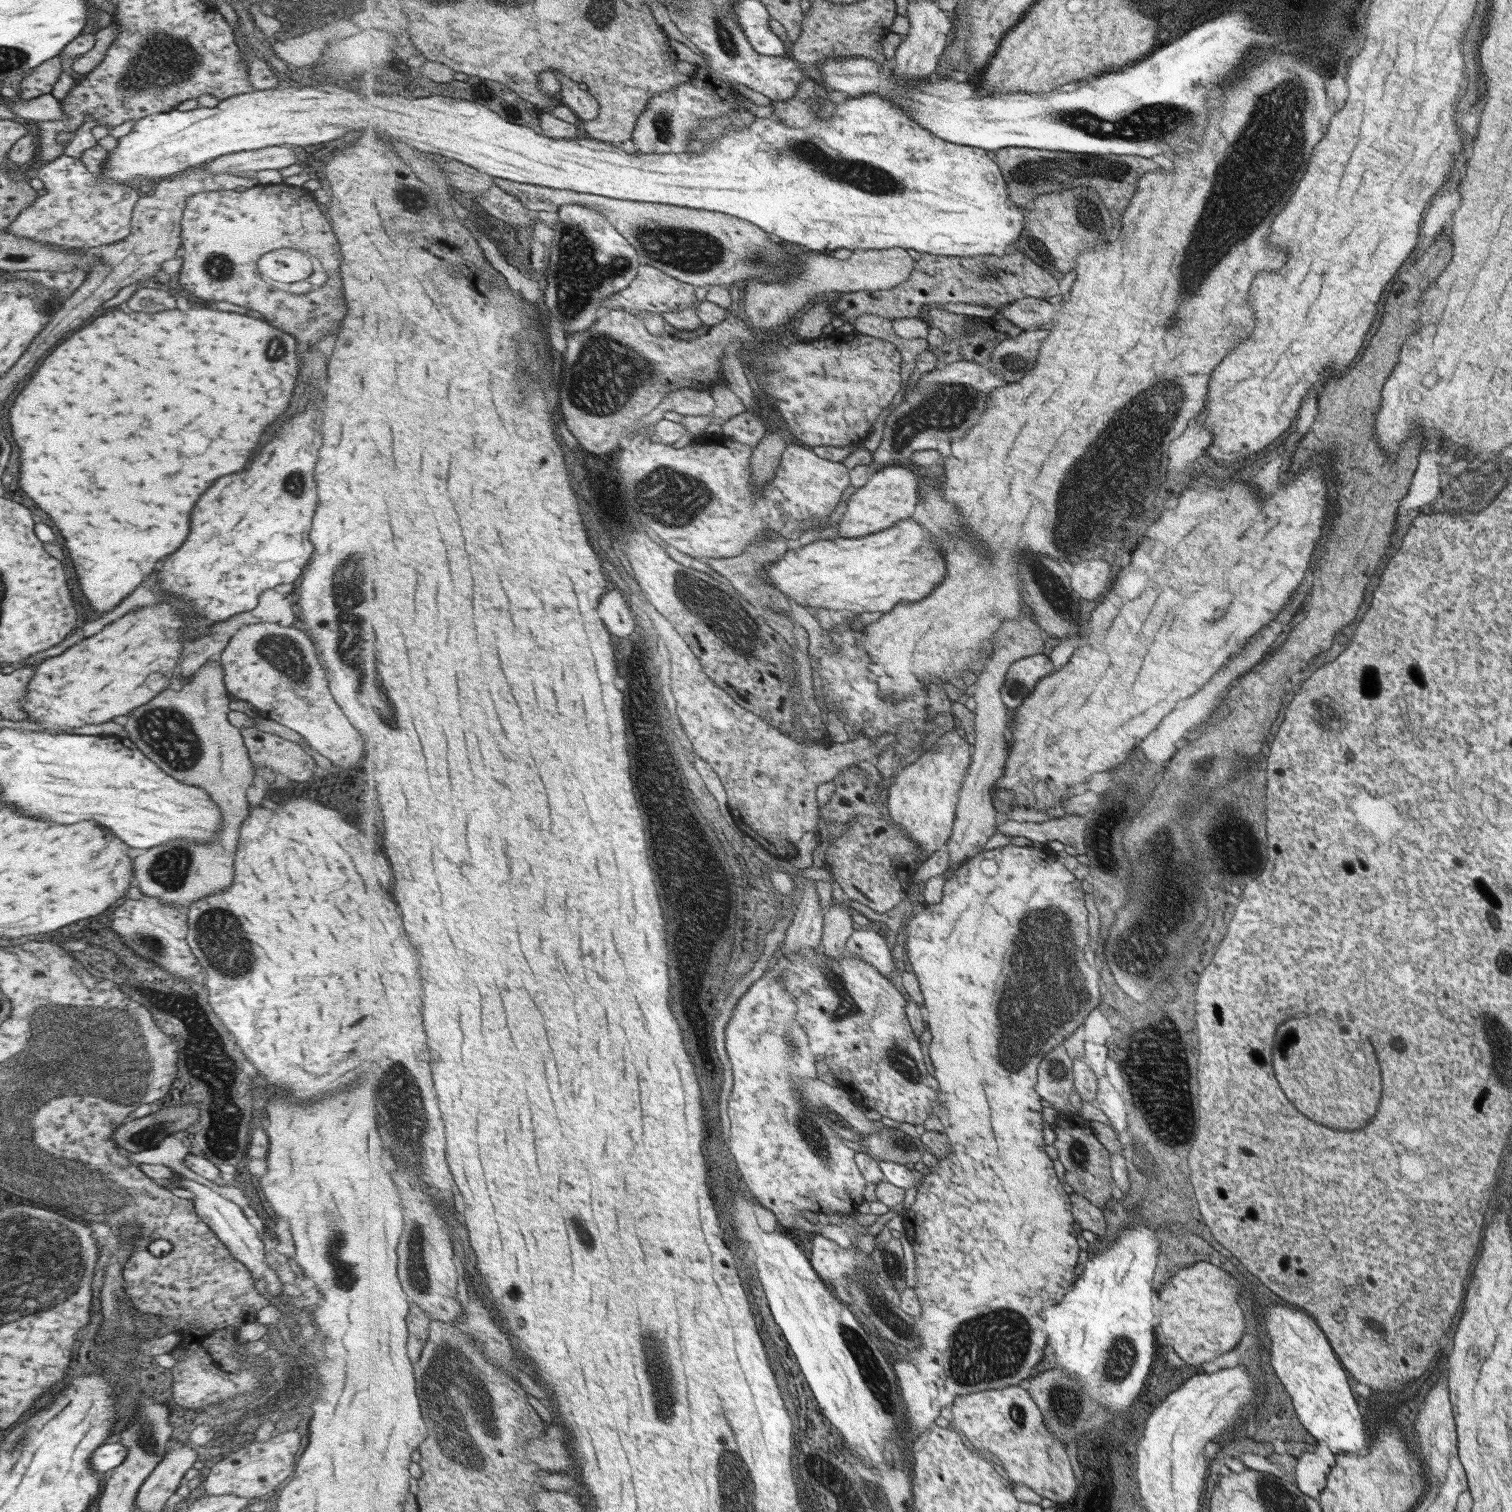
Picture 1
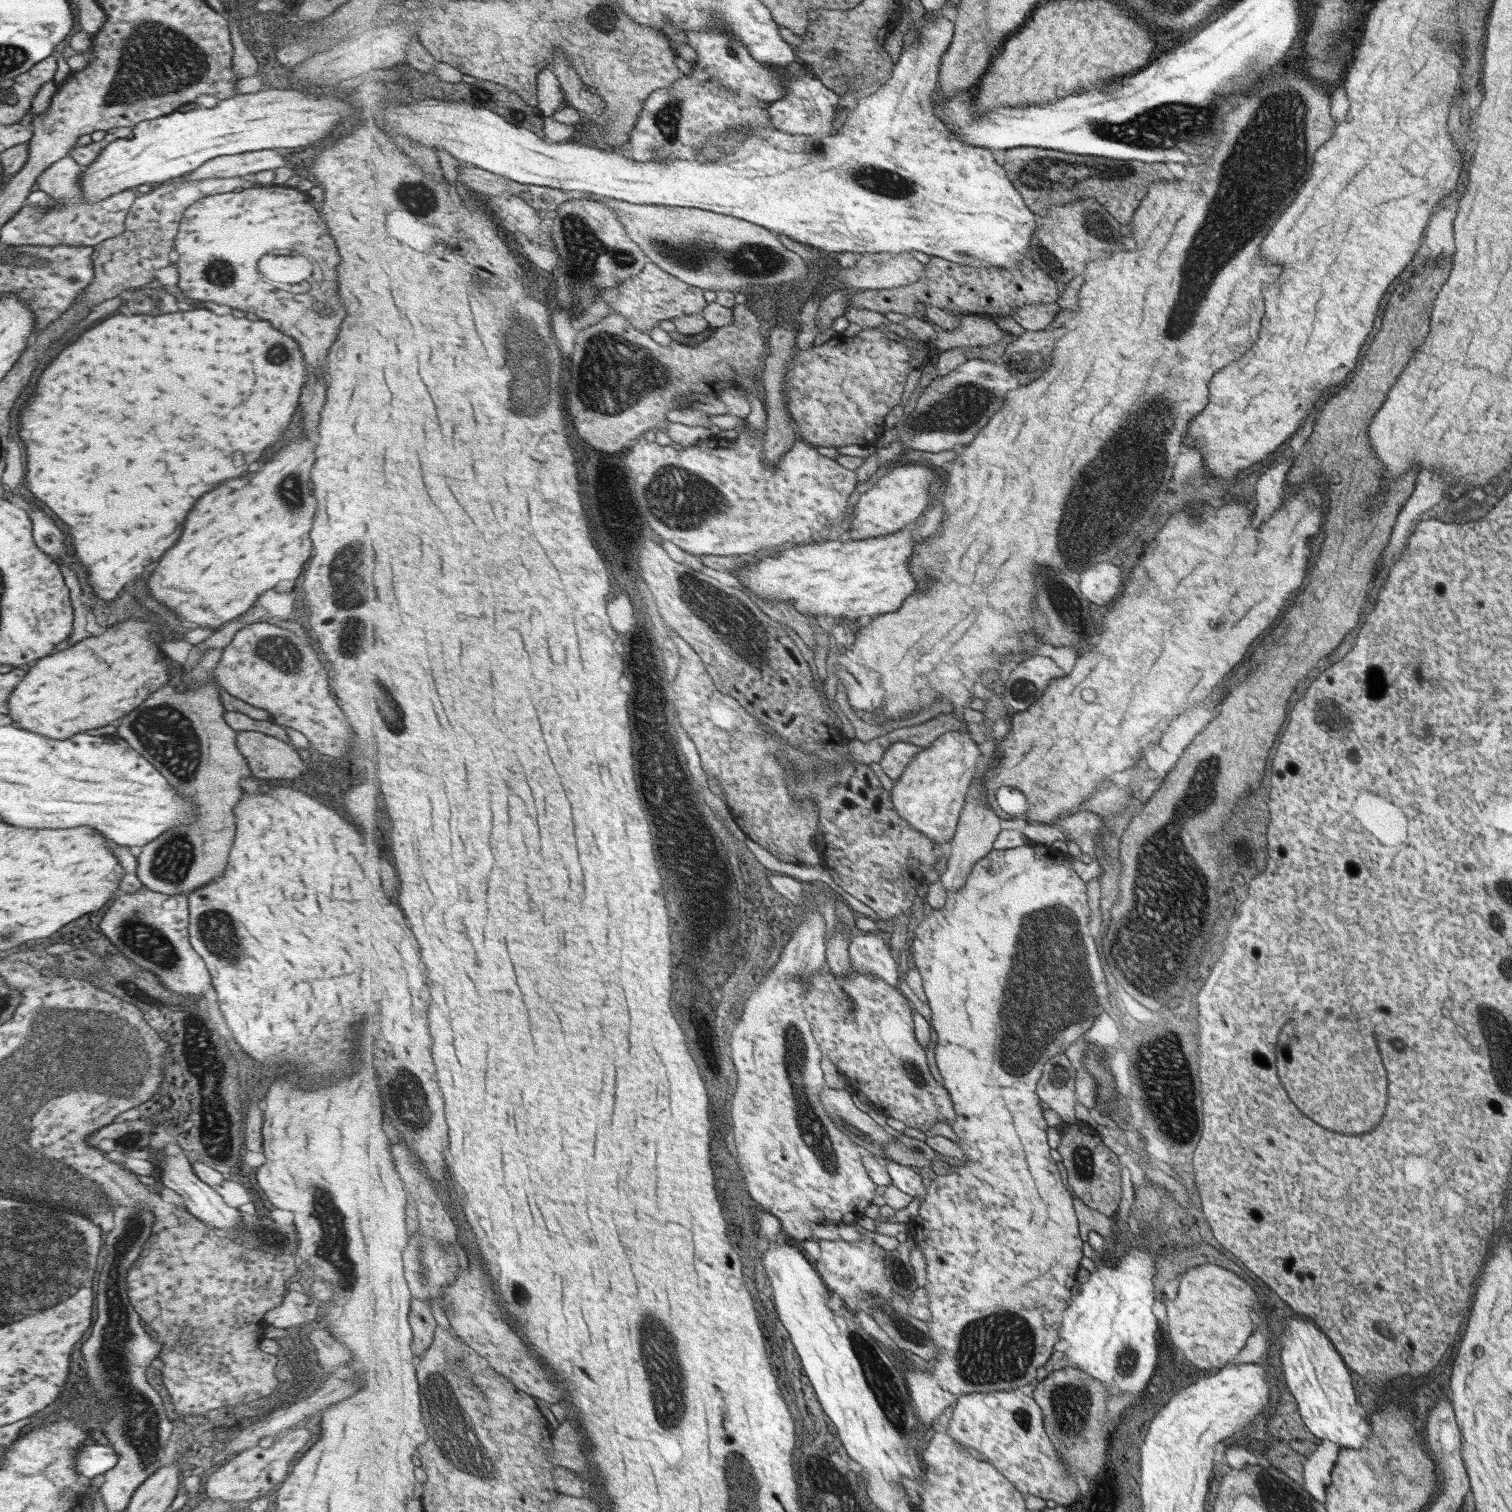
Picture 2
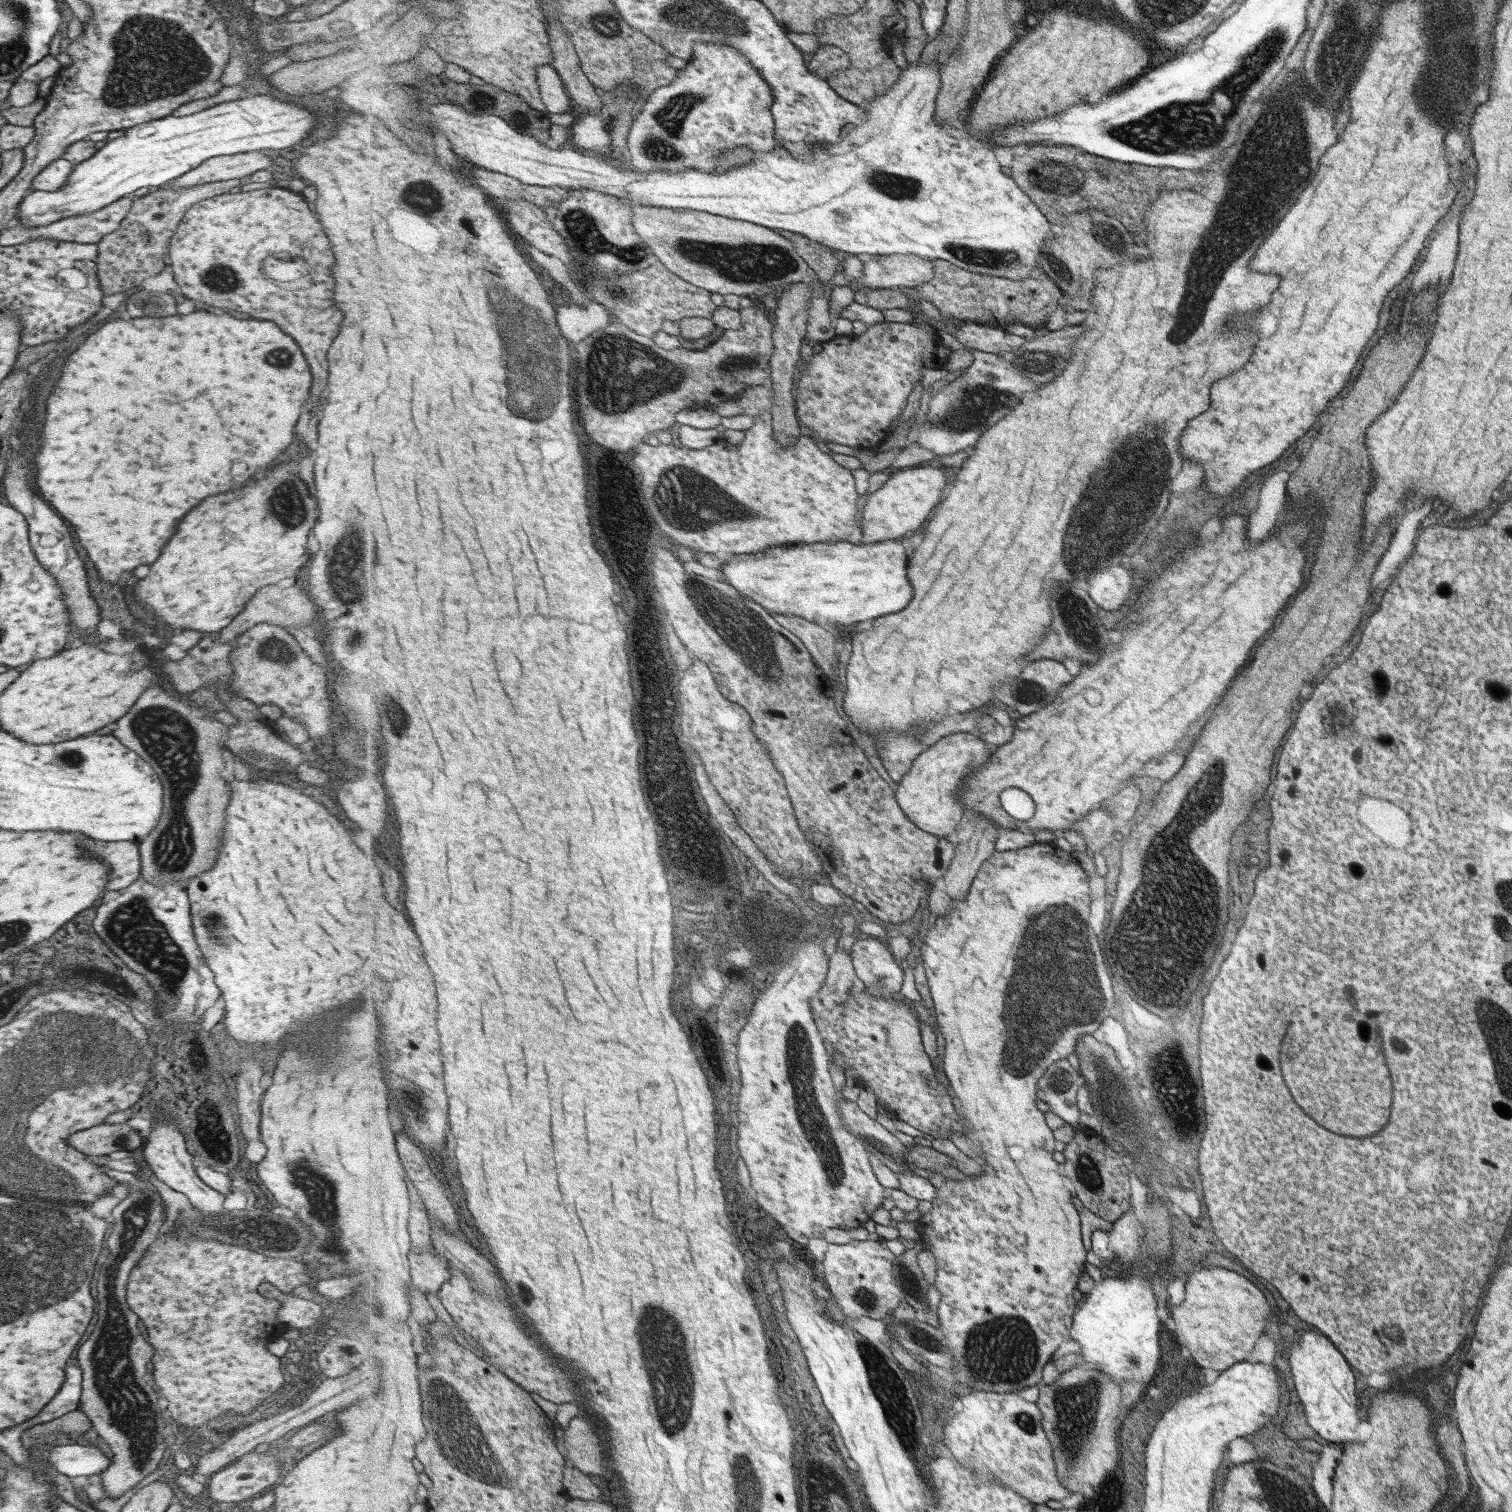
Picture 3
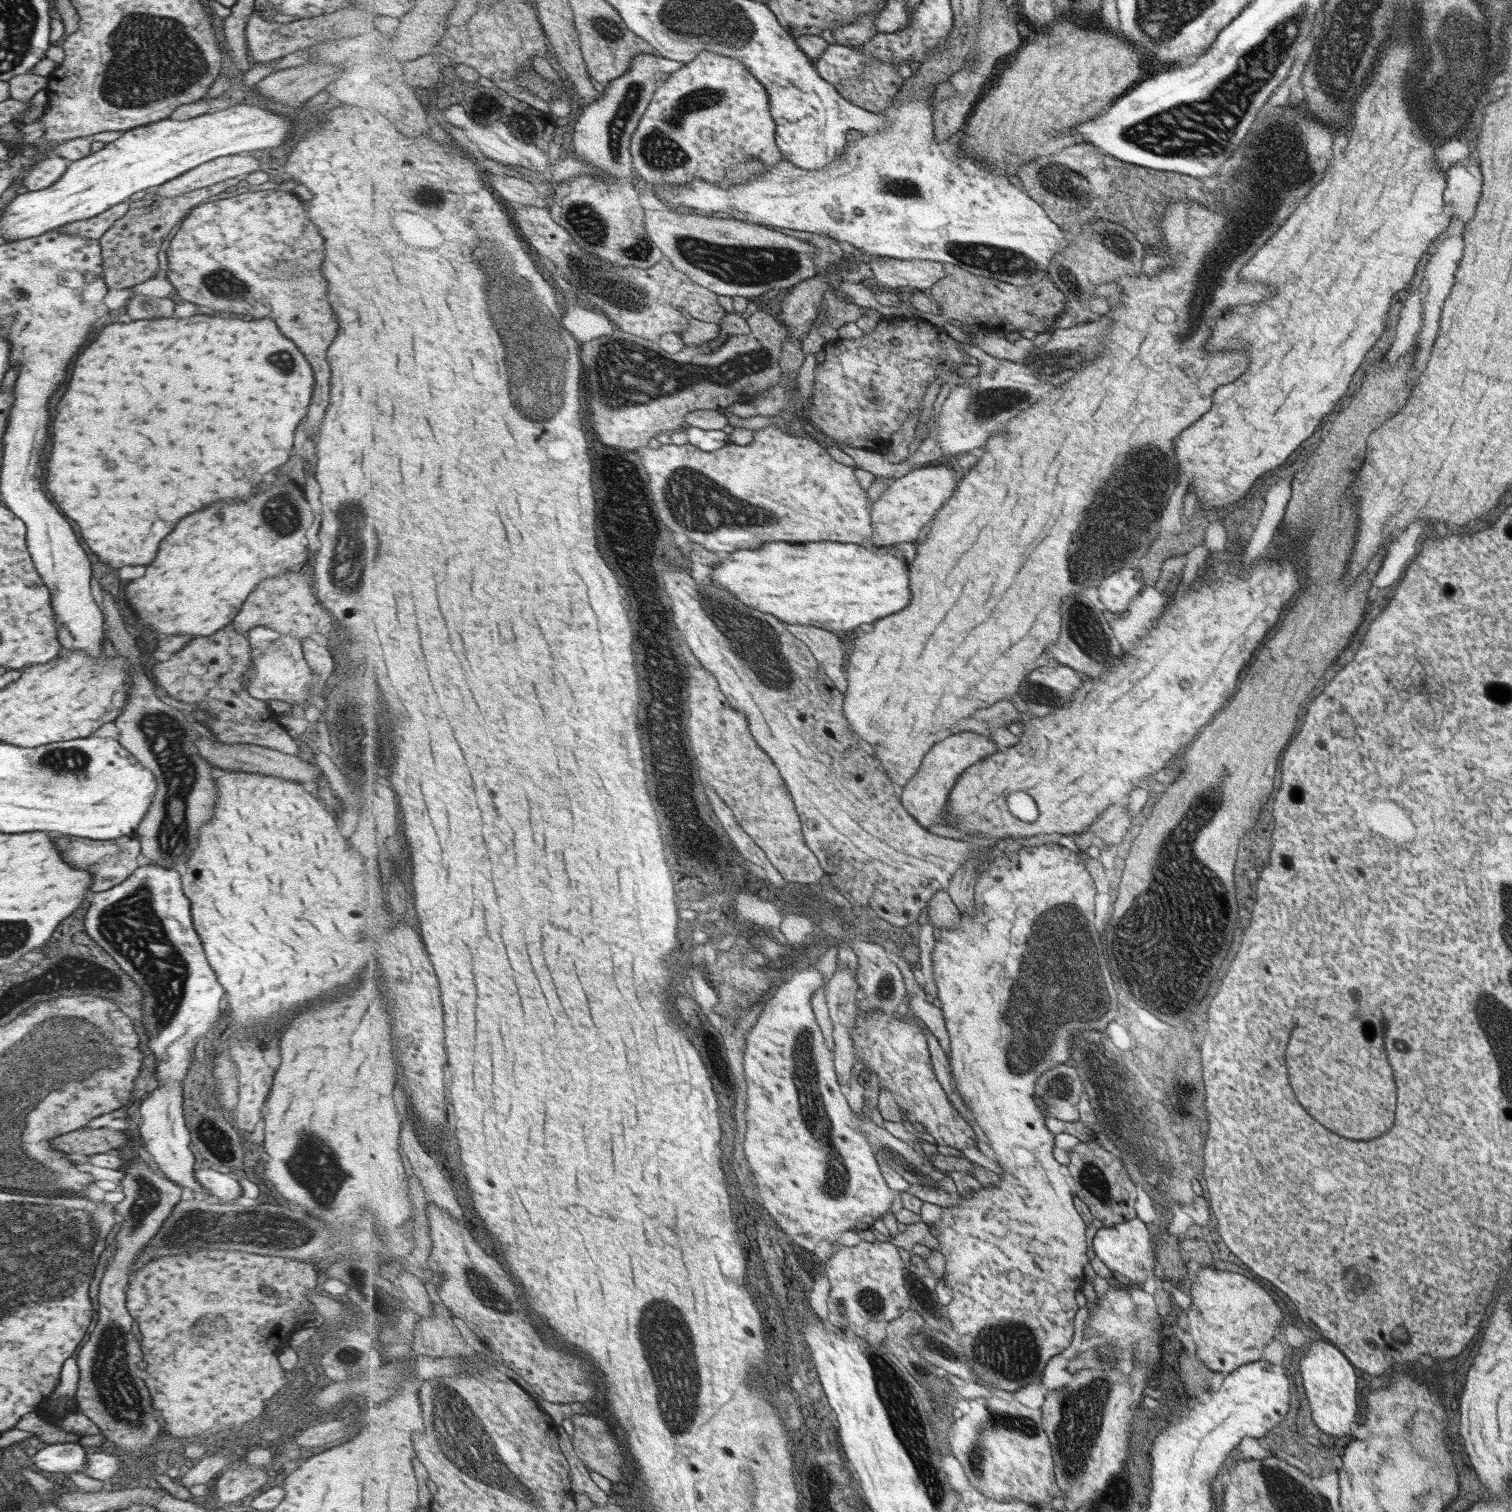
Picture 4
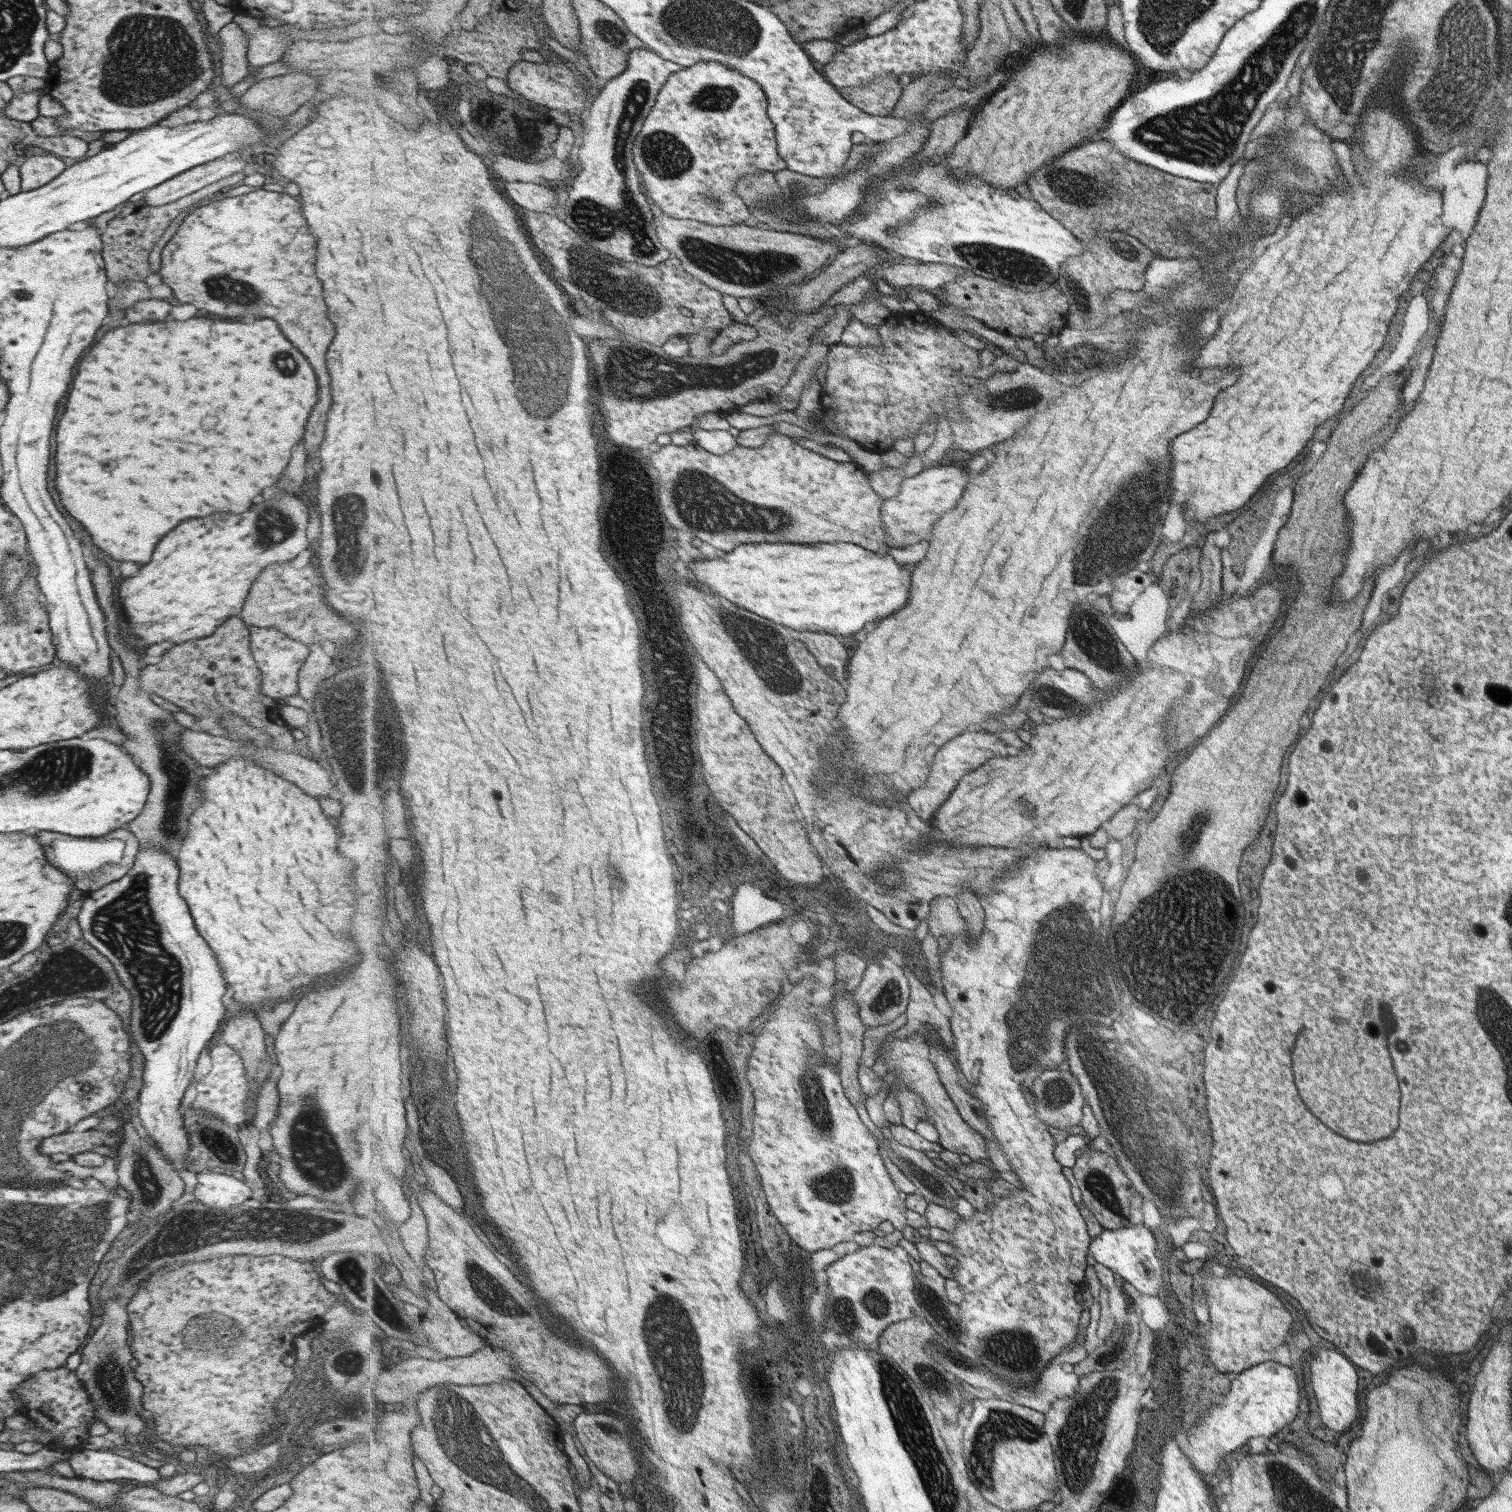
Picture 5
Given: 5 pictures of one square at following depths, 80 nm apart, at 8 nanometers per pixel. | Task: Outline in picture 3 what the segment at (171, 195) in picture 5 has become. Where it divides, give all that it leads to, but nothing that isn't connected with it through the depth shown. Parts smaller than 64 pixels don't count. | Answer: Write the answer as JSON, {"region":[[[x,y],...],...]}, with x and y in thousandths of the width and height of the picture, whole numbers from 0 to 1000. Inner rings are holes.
{"region":[[[167,100],[154,103],[142,103],[136,106],[130,111],[122,114],[122,116],[109,122],[111,124],[130,124],[137,120],[153,119],[162,120],[163,117],[171,112],[175,112],[179,108],[179,105],[173,101]]]}

